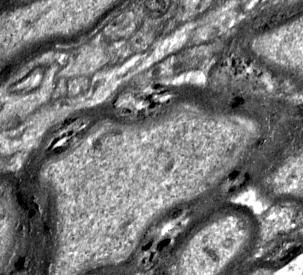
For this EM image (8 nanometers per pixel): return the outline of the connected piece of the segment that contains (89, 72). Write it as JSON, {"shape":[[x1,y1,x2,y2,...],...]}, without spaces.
{"shape":[[101,30,89,41,70,51,67,64,57,73,57,80,76,76,91,77,108,65,107,40]]}

